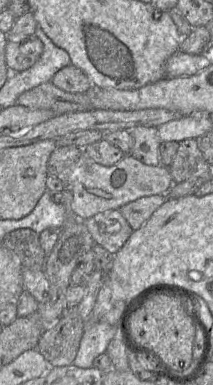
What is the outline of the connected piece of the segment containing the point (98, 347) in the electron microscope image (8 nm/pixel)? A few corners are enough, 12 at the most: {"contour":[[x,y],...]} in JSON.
{"contour":[[84,321],[73,365],[92,368],[118,335],[116,325]]}

